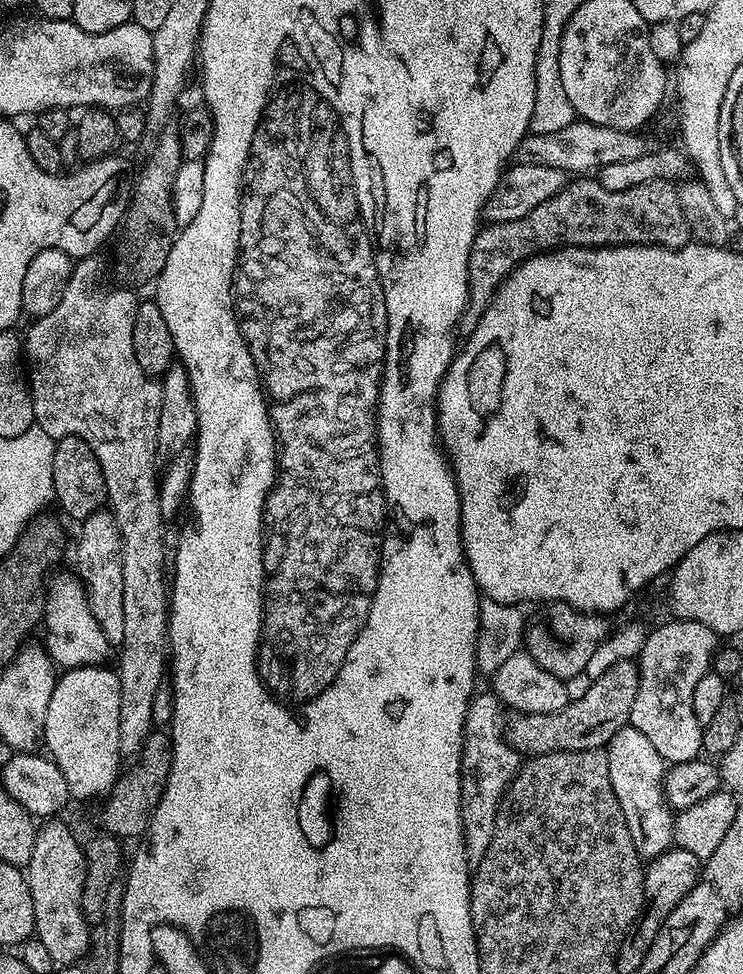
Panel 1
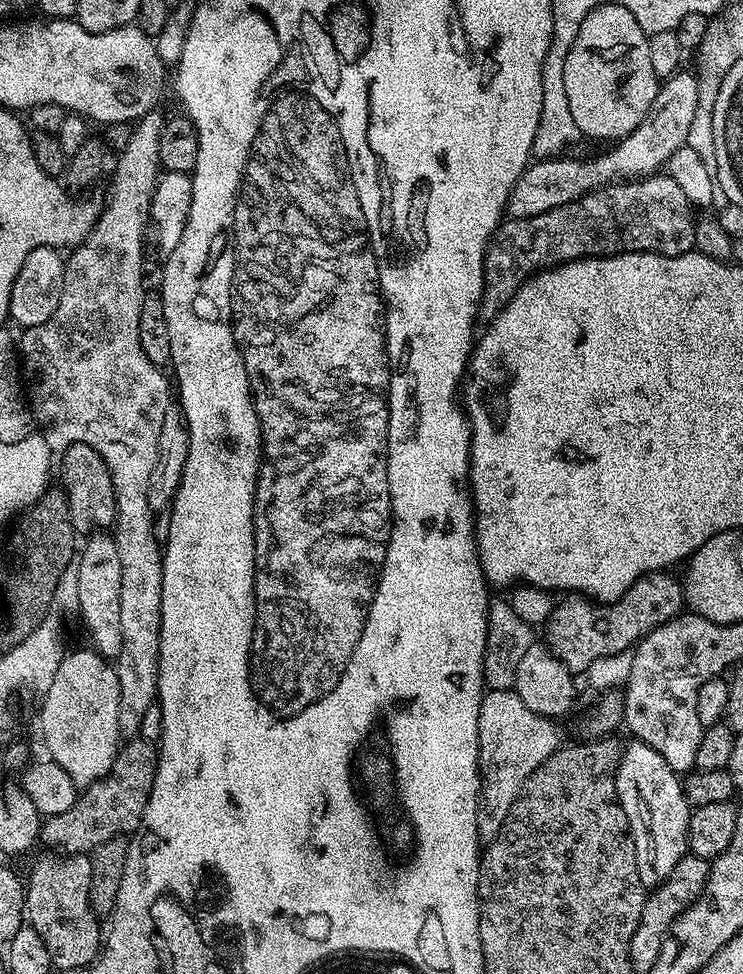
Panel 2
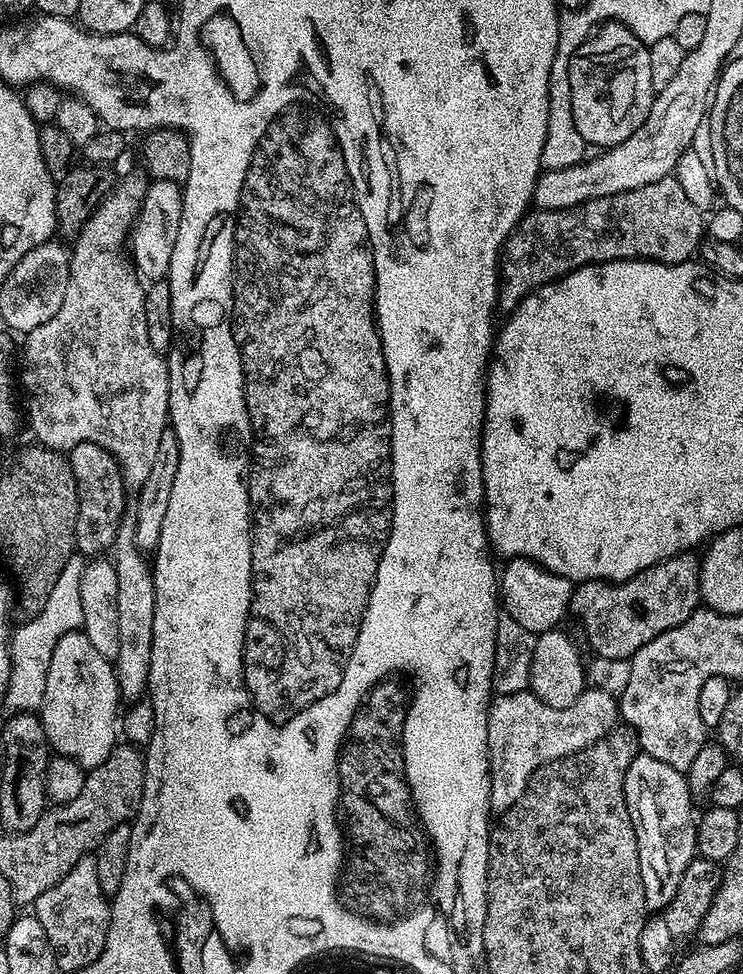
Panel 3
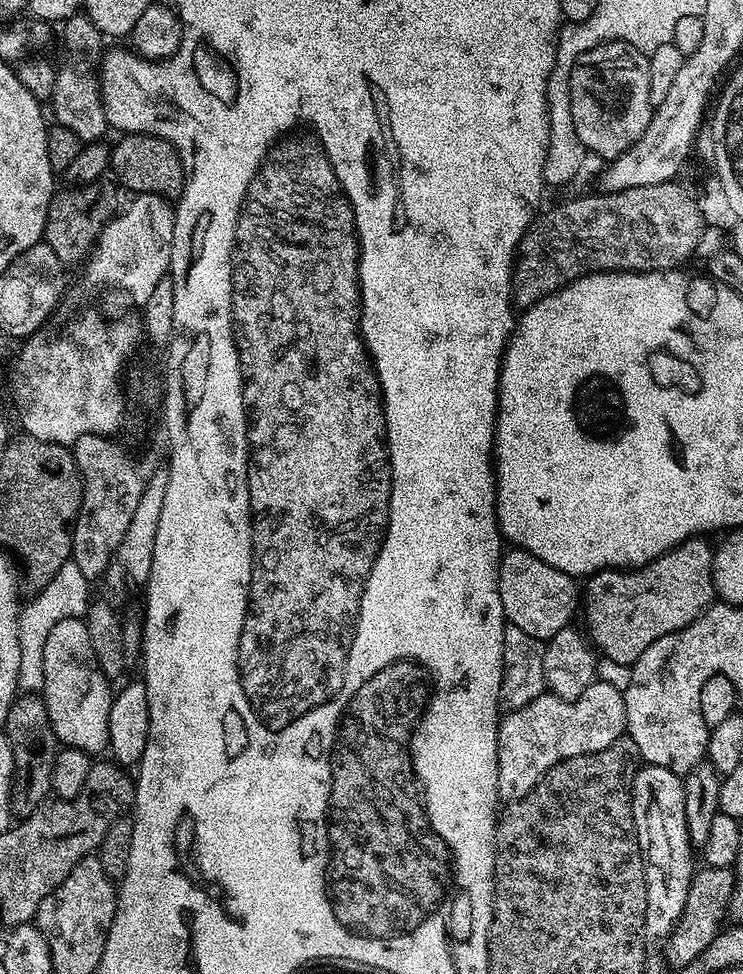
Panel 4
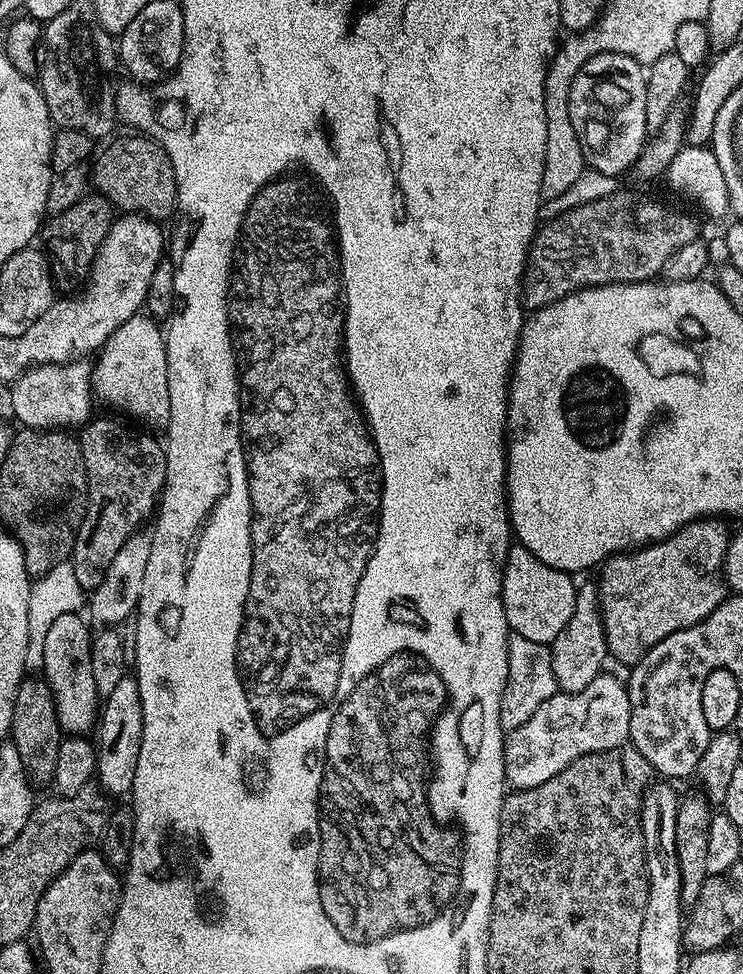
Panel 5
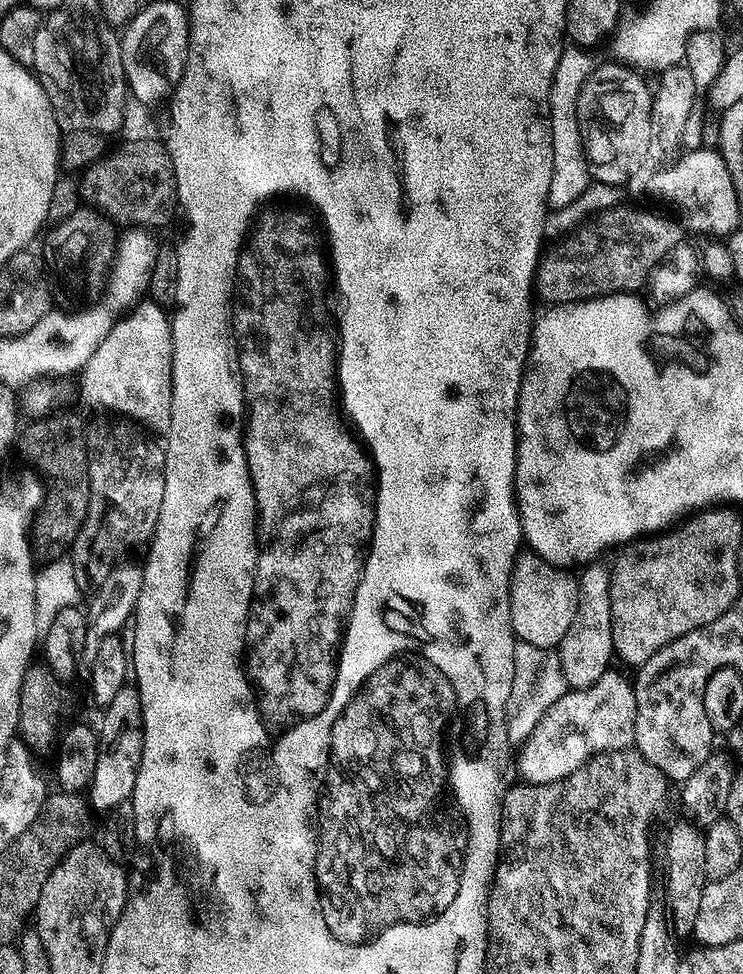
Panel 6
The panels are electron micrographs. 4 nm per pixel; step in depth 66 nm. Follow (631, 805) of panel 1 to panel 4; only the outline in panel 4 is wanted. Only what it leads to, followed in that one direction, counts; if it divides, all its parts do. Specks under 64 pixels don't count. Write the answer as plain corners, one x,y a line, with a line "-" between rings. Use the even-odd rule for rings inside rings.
643,765
632,780
632,813
634,814
636,837
643,860
643,876
646,878
646,914
644,915
644,935
649,941
660,940
672,935
680,915
684,913
689,884
696,865
692,860
694,845
689,841
686,830
685,790
679,773
665,767

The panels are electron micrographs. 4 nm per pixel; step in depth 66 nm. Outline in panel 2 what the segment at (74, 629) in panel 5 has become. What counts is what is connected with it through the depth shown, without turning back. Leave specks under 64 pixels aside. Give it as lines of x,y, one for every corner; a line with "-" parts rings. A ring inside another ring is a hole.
91,647
65,651
57,674
48,687
43,689
44,701
40,704
40,736
48,747
47,755
70,778
74,778
77,789
98,782
114,766
114,758
120,751
122,737
118,726
118,674
115,667

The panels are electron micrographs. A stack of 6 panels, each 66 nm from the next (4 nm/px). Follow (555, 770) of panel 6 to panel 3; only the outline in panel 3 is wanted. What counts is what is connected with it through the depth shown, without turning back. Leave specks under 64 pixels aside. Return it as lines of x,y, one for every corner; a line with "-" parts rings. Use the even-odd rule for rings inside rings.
592,686
585,687
584,693
574,701
570,706
565,708
555,708
554,706
546,706
544,702
539,700
531,690
522,692
515,692
509,696
497,695
493,699
492,704
488,707
488,773
490,774
490,802
492,803
492,812
496,814
503,814
510,810
510,806
514,806
514,802
518,798
522,798
522,794
526,790
526,786
530,782
530,778
542,766
546,766
550,762
554,762
558,758
562,758
566,754
574,754
583,748
589,748
592,743
598,738
602,738
618,724
618,700
615,695
612,696
608,692
603,692
600,688
592,688

